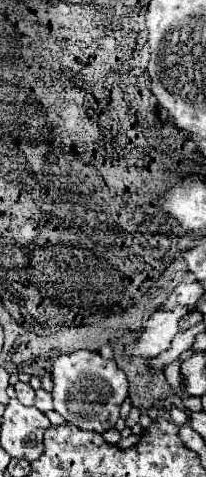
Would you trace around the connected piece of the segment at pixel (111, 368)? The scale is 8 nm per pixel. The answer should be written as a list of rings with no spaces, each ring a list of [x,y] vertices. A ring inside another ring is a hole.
[[[74,351],[70,355],[60,355],[52,365],[52,381],[54,411],[60,413],[66,423],[94,433],[104,433],[116,425],[120,417],[120,405],[128,397],[128,379],[114,361],[108,361],[100,353],[92,351]]]

